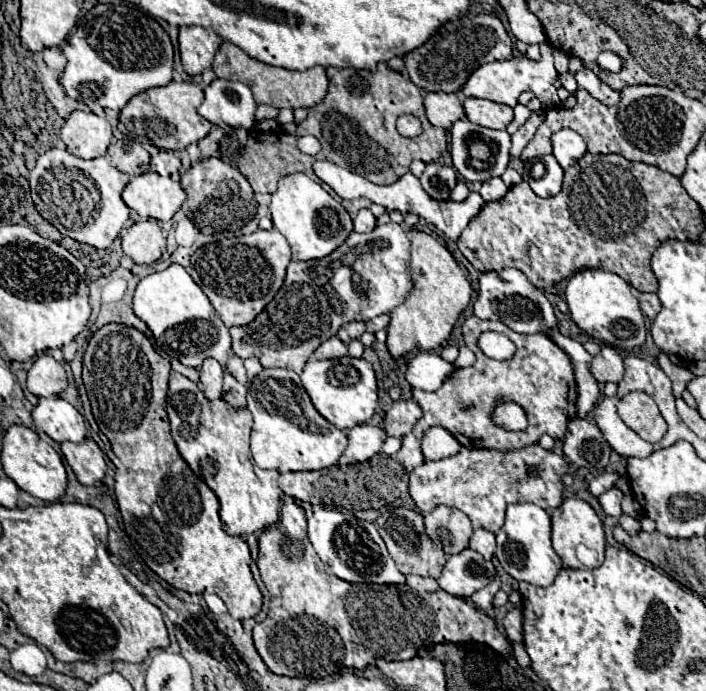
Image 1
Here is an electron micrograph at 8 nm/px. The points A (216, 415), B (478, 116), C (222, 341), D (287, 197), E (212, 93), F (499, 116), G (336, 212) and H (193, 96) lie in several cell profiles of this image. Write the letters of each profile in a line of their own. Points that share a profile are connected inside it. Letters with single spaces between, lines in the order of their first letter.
A
B F
C
D G
E
H

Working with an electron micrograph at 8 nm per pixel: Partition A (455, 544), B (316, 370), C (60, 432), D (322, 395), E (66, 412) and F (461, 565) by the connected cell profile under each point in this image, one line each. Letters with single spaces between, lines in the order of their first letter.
A
B D
C E
F

